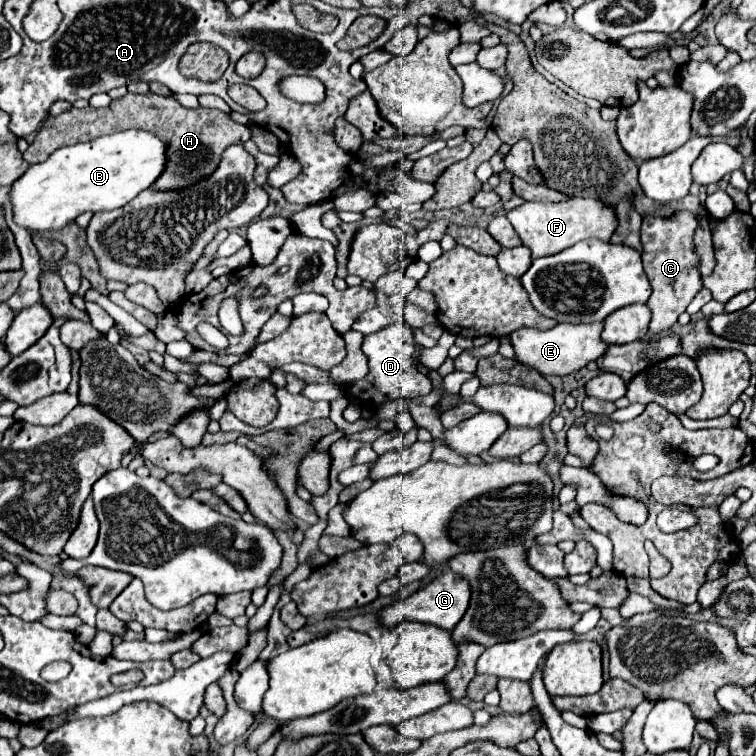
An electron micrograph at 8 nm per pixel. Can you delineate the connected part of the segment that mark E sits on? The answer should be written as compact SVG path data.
M558 323L548 331L538 331L532 327L524 327L524 329L516 329L510 335L510 343L514 347L516 359L530 367L540 371L542 375L570 375L576 373L580 369L584 369L590 361L598 359L608 345L600 339L600 331L602 331L602 323L590 323L590 325L570 325L570 323Z

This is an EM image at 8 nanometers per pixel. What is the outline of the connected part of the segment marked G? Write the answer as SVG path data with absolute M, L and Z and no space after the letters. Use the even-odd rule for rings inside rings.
M446 571L446 573L438 575L426 587L416 591L414 595L410 595L408 599L396 601L390 607L380 609L380 627L394 629L398 623L402 623L406 619L406 621L416 621L416 623L430 623L430 625L436 625L440 629L452 631L458 625L458 621L464 617L464 613L468 609L468 601L470 601L468 581L464 581L454 571Z

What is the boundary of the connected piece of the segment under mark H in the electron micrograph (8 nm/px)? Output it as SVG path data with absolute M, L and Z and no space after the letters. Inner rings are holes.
M126 93L122 99L112 101L104 109L70 109L56 119L46 119L44 127L36 133L34 143L24 151L24 161L42 163L48 155L60 147L74 145L80 141L92 141L102 135L126 131L126 129L144 129L164 137L168 141L168 165L164 173L154 181L150 189L170 191L196 185L204 177L210 177L220 163L220 157L228 145L244 143L250 139L250 129L230 119L230 115L218 109L184 109L174 99L162 95L132 95Z

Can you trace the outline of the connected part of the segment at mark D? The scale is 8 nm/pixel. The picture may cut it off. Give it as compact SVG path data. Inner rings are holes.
M394 323L394 325L384 327L382 331L376 331L368 337L364 337L362 351L368 357L368 367L370 367L370 373L364 379L366 379L366 383L370 383L372 389L382 393L384 397L414 399L414 397L428 395L432 391L430 379L414 367L414 361L412 361L414 337L412 337L412 329L408 325Z

